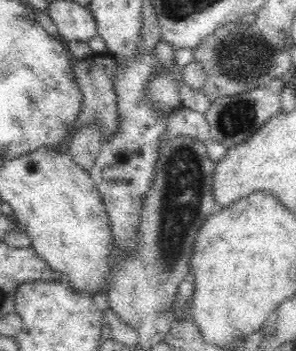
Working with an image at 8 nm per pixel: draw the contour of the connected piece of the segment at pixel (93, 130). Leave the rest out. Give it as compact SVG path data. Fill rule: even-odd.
M97 124L84 127L67 143L66 152L81 169L88 171L95 165L102 146L101 132Z

